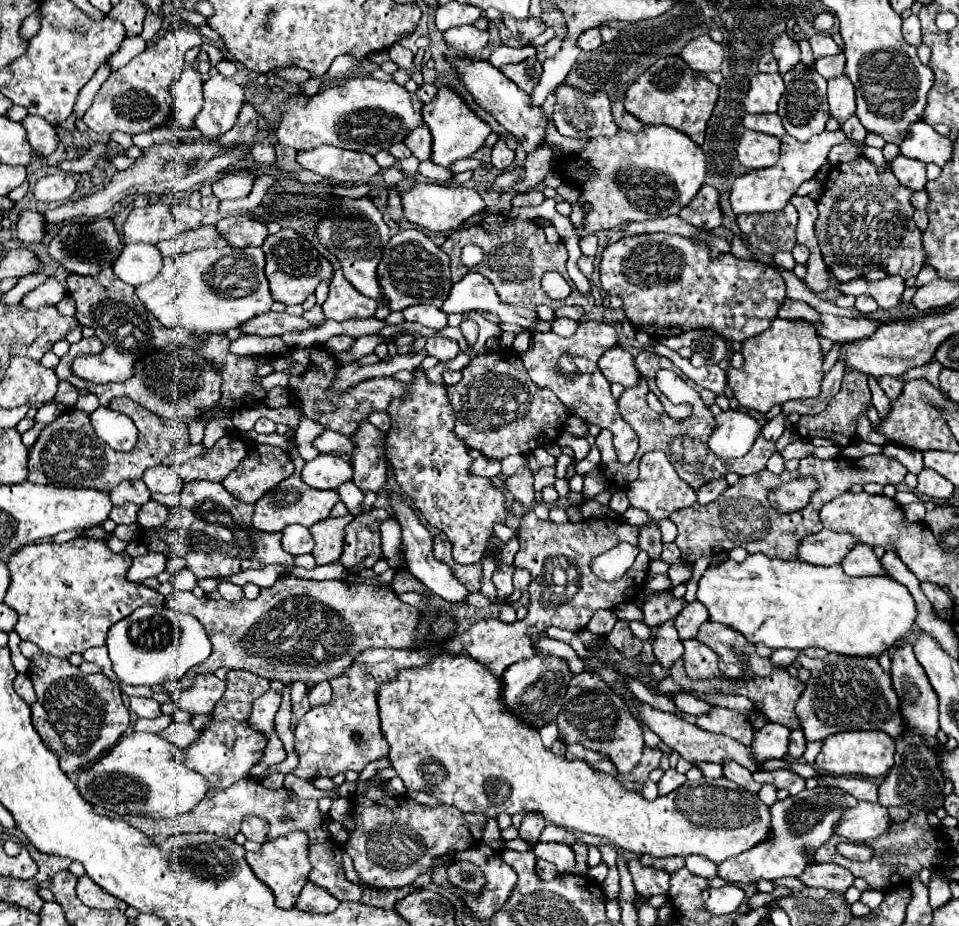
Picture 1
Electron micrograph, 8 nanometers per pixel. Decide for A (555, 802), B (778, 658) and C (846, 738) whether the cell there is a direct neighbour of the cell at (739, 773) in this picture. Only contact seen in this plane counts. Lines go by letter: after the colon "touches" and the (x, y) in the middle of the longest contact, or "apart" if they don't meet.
A: touches (740, 786)
B: apart
C: apart

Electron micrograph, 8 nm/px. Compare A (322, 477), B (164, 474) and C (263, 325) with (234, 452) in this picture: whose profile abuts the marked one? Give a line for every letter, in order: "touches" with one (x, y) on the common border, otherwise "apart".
A: apart
B: touches (179, 474)
C: apart

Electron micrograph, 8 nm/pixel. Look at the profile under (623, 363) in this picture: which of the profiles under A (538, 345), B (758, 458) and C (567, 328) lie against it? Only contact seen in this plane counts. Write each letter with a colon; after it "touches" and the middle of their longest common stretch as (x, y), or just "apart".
A: touches (599, 365)
B: touches (636, 384)
C: apart

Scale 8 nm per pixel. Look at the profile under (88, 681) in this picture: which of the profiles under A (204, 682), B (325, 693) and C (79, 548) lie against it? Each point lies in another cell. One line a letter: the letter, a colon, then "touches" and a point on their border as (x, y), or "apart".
A: apart
B: apart
C: touches (54, 656)

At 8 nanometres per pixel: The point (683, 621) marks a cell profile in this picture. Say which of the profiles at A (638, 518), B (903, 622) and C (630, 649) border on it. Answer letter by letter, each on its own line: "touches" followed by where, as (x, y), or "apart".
A: apart
B: touches (705, 607)
C: apart

